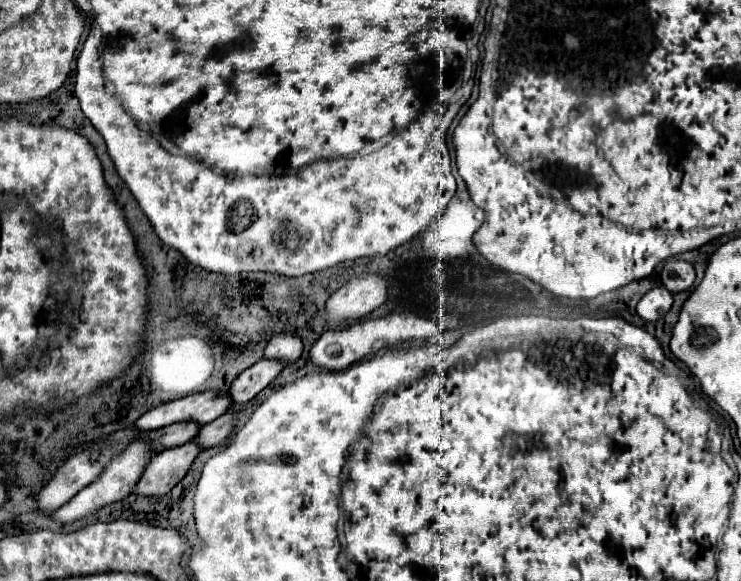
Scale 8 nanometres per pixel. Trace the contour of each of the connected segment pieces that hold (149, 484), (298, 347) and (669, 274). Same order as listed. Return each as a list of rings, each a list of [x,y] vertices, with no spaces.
[[[192,440],[186,442],[186,446],[174,446],[170,450],[162,450],[162,454],[154,454],[134,492],[142,496],[168,494],[186,476],[190,464],[200,452],[202,448]]]
[[[274,334],[264,350],[264,358],[278,358],[284,362],[296,362],[302,356],[302,340],[294,334]]]
[[[670,258],[664,264],[662,274],[660,274],[662,284],[670,292],[684,292],[684,290],[688,290],[694,284],[694,278],[696,278],[694,266],[690,262],[686,262],[686,260],[676,260],[676,258]]]

